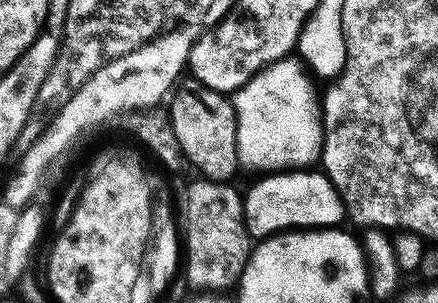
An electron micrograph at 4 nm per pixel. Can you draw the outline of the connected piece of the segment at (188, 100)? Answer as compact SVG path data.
M198 83L192 86L188 93L176 92L170 98L172 101L169 116L173 133L177 135L181 151L187 156L188 166L192 170L195 168L200 178L222 183L230 182L231 176L241 169L237 155L235 106L216 89L207 89Z

